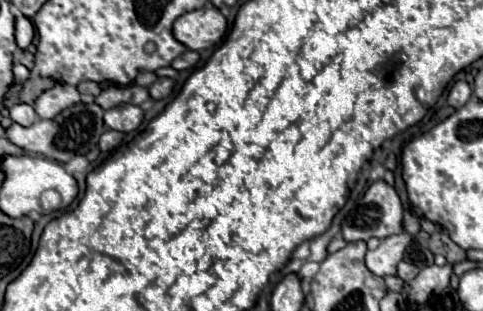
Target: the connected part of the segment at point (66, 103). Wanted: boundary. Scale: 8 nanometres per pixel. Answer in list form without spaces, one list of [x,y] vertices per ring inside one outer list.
[[[57,82],[53,88],[45,90],[37,100],[35,100],[35,110],[41,118],[55,118],[61,110],[73,106],[79,102],[79,92],[75,86],[61,84]]]

